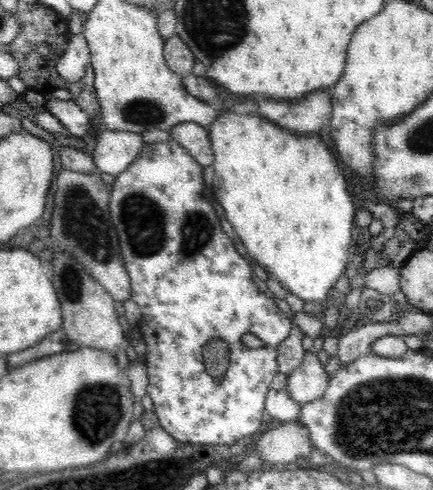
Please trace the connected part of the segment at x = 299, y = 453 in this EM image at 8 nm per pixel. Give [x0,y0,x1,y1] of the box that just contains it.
[253,422,313,467]

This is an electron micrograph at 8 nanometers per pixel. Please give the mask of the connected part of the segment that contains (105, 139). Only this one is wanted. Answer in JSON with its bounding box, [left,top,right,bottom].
[90,132,145,177]

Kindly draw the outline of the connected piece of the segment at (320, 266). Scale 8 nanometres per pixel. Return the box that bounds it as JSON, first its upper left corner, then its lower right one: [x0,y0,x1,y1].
[207,110,359,309]

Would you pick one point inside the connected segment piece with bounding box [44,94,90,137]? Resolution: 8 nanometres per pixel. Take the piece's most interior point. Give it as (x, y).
(76, 122)

